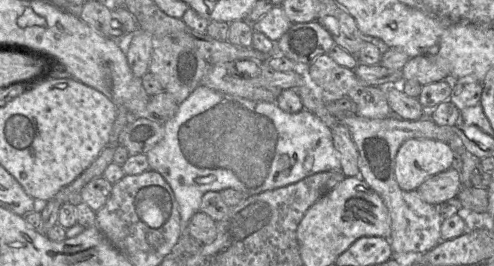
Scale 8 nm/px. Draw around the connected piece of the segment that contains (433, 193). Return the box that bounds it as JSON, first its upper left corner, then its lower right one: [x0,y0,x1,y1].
[417,166,463,206]

